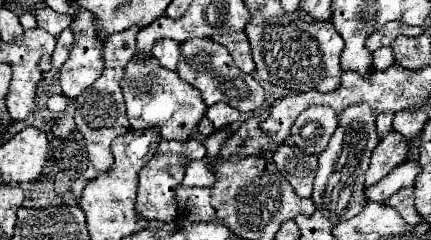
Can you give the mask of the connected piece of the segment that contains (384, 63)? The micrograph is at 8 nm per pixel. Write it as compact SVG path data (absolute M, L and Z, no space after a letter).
M380 47L374 53L374 69L388 69L394 63L394 55L390 47Z

